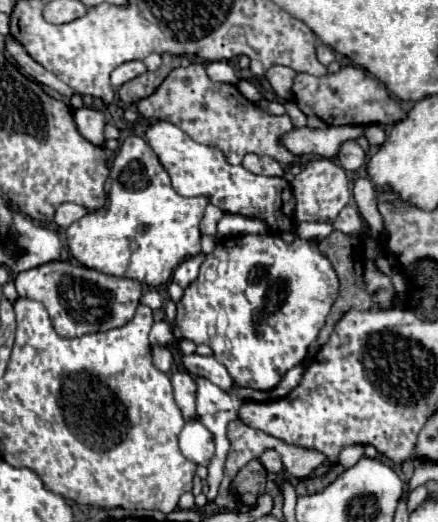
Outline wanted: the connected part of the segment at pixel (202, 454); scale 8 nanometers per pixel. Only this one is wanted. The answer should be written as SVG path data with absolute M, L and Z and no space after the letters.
M189 420L185 424L185 428L179 434L179 448L187 460L201 466L209 466L215 454L213 436L199 420Z

